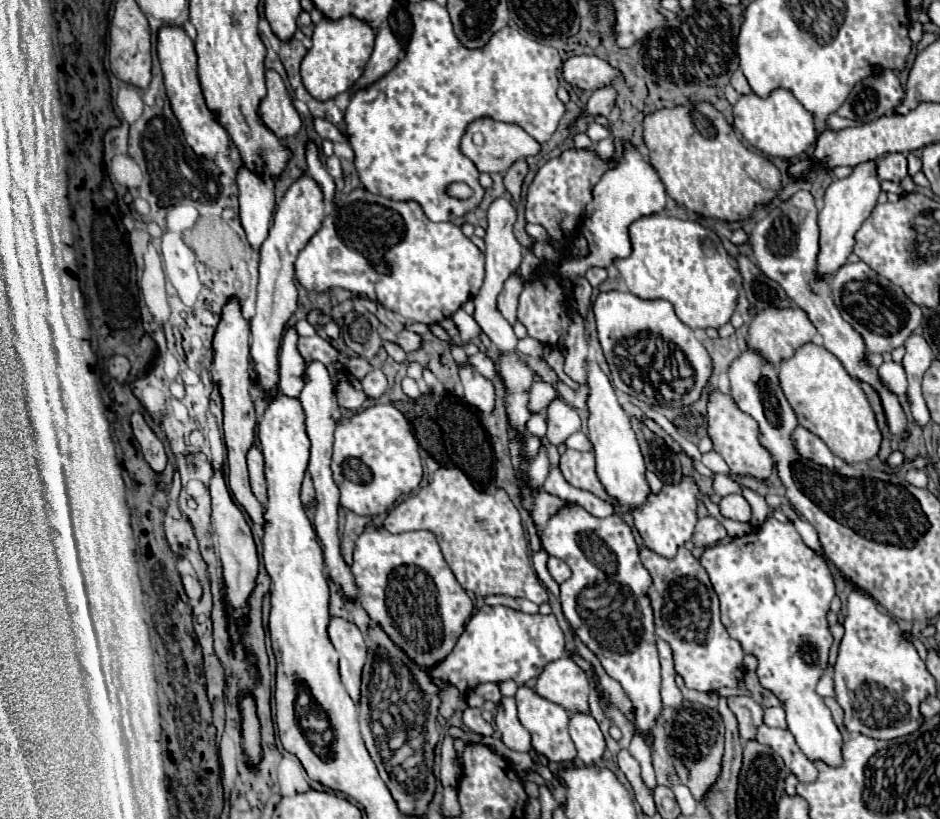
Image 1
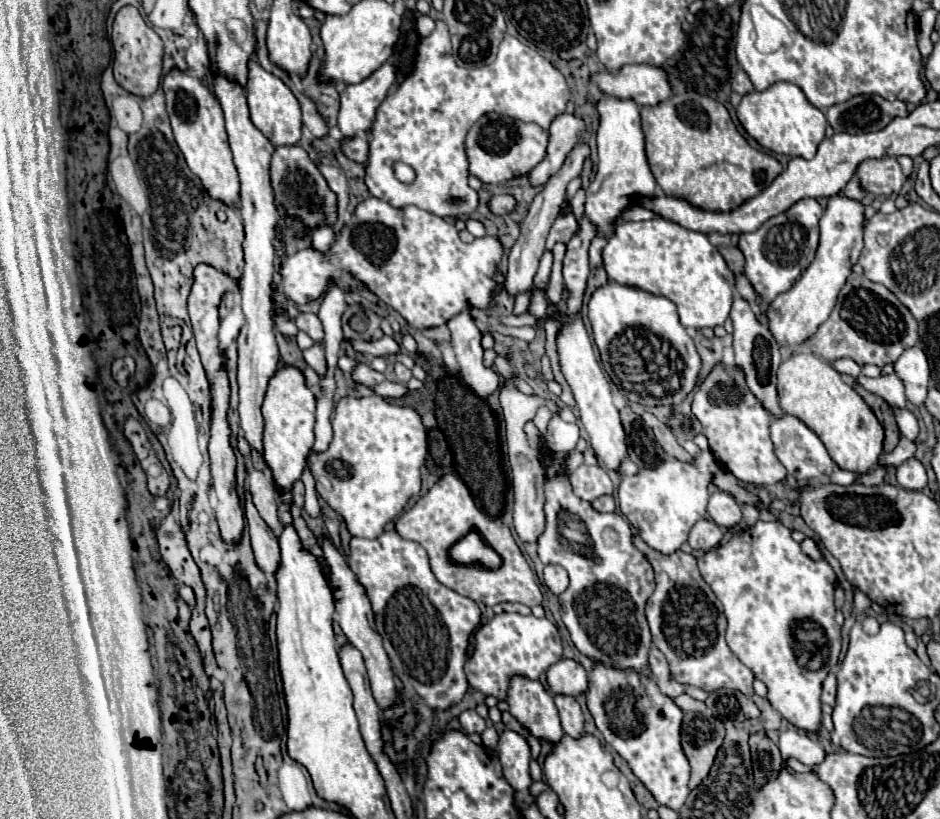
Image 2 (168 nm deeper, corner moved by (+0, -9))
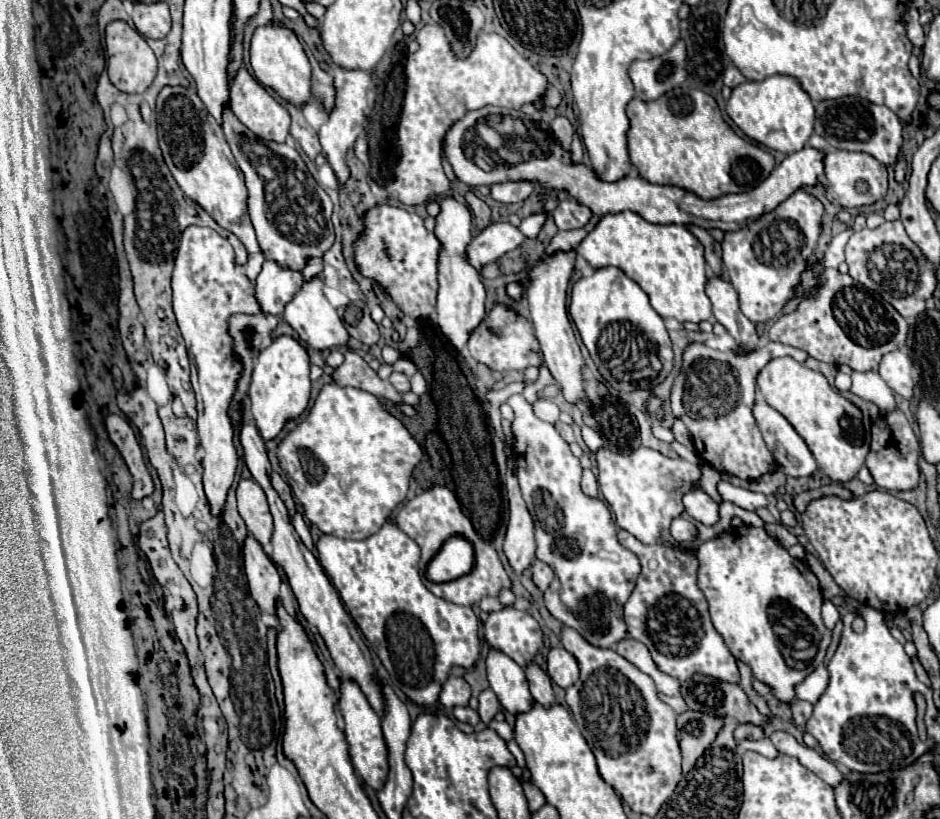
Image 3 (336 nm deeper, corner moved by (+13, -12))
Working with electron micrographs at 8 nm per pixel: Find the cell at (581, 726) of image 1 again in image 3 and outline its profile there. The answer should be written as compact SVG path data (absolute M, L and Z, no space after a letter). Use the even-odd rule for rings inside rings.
M531 661L525 667L525 677L529 681L529 689L531 689L531 695L533 695L535 701L539 701L545 707L555 703L553 689L551 689L551 679L547 677L547 673L535 661Z

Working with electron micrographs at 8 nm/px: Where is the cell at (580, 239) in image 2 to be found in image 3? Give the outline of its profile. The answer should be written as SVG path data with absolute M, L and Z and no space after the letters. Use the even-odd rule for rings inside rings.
M565 199L557 205L557 209L553 211L553 219L555 225L559 229L577 229L583 227L589 221L591 213L589 209L585 209L585 205L573 201L573 199Z

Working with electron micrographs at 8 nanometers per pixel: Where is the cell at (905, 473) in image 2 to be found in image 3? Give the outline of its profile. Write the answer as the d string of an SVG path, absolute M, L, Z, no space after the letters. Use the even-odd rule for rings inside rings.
M893 409L889 413L879 415L871 423L871 451L867 455L867 469L873 477L873 481L883 487L883 489L915 489L921 477L919 471L919 457L921 457L921 447L915 437L915 431L911 429L907 417L903 415L901 409Z

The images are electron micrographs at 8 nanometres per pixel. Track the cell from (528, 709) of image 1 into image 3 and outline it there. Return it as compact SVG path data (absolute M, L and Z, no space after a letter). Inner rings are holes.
M491 649L487 655L487 679L499 703L513 715L529 711L531 693L523 669L505 653Z

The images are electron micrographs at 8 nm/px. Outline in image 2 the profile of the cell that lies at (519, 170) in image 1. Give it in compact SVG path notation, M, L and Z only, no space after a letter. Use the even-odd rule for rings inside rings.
M498 194L490 200L490 210L494 214L510 214L516 210L516 200L510 194Z

